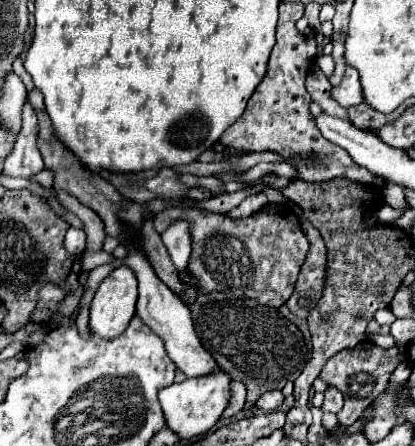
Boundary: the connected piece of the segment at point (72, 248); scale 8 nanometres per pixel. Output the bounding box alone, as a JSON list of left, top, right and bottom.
[64,229,84,255]

